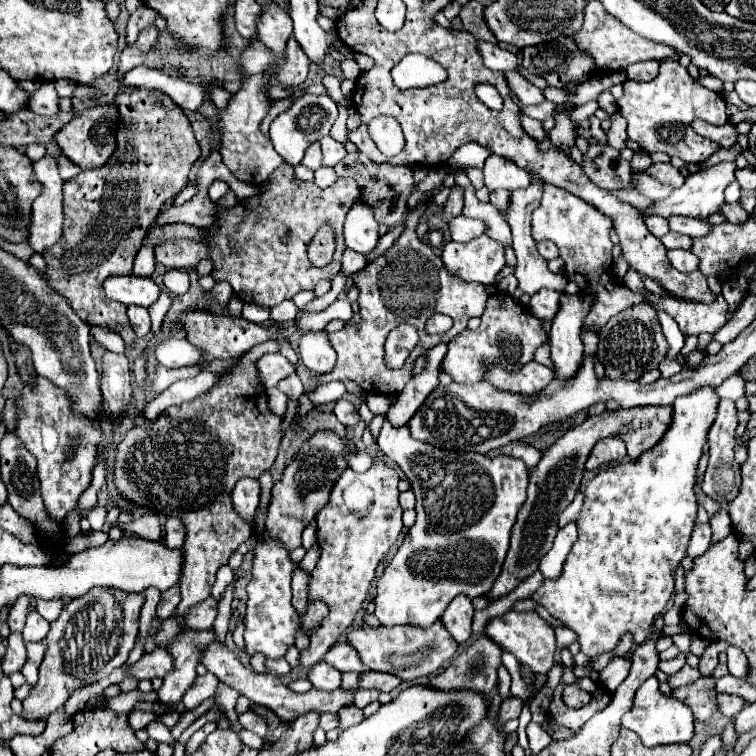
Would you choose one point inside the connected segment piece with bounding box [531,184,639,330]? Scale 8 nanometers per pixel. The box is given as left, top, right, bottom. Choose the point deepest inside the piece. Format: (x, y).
(582, 233)

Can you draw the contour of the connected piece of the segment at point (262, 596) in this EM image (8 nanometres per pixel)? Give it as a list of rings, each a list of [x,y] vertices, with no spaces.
[[[267,532],[255,536],[253,578],[247,584],[249,600],[245,616],[245,642],[249,656],[253,656],[253,652],[263,652],[267,658],[281,658],[295,640],[297,612],[291,606],[291,578],[297,564],[291,561],[289,555],[289,550],[281,542],[269,538]]]

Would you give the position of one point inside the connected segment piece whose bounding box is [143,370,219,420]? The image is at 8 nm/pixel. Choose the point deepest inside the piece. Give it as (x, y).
(180, 392)

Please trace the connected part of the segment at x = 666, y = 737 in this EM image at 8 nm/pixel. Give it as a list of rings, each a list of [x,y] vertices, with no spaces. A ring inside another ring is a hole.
[[[649,678],[635,694],[633,708],[623,716],[623,726],[637,732],[645,746],[689,742],[693,736],[693,714],[687,704],[673,696],[665,696],[657,688],[657,678]]]

